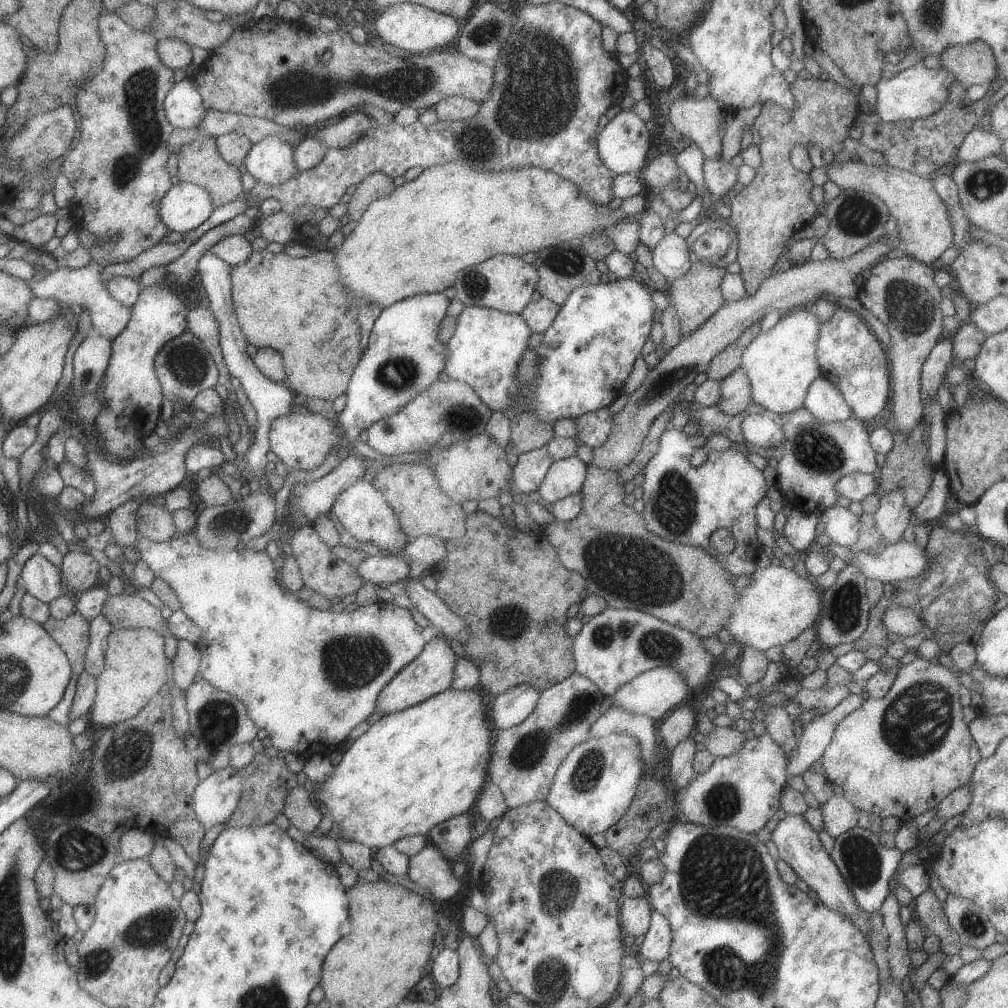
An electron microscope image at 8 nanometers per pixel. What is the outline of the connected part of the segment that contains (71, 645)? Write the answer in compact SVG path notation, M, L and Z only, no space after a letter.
M75 610L65 620L49 617L49 620L45 620L41 625L61 647L75 676L79 676L84 670L85 651L90 638L90 623Z

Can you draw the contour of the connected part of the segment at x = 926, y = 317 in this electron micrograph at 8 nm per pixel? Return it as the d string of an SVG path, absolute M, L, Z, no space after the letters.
M912 257L893 258L870 268L869 276L858 288L856 298L883 324L891 341L883 346L886 354L891 402L895 414L895 429L909 433L922 422L922 396L920 395L920 369L933 346L946 333L941 325L940 295L932 278L936 267L914 260Z

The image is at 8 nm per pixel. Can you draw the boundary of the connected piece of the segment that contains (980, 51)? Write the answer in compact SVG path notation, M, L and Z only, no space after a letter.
M983 40L943 48L939 55L944 68L966 89L972 84L987 86L997 74L993 53Z

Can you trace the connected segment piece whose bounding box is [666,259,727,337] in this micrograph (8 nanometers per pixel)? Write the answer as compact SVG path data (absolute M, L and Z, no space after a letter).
M693 259L687 273L669 284L666 295L678 315L681 337L685 337L700 328L725 304L720 294L720 283L726 273L725 268L715 268L715 266L707 265L705 261Z

